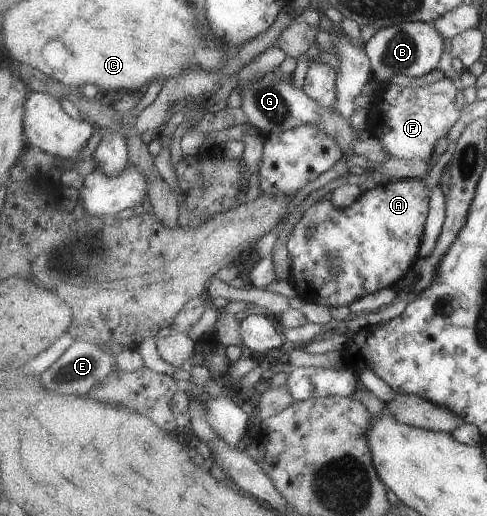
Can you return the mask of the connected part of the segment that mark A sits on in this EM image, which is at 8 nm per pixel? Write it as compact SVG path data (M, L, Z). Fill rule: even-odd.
M404 178L380 184L344 209L336 207L332 199L320 199L302 216L287 241L290 273L295 279L291 284L297 288L301 301L350 307L359 299L398 285L413 271L421 259L431 212L432 193L421 180ZM313 226L317 232L309 240ZM334 262L342 264L340 274L331 270Z

